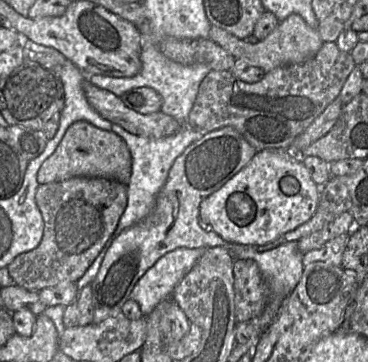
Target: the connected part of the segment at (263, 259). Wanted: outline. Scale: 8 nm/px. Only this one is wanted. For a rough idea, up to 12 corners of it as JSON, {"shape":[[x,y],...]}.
{"shape":[[298,241],[262,252],[232,246],[234,259],[252,259],[269,298],[286,299],[304,269]]}

